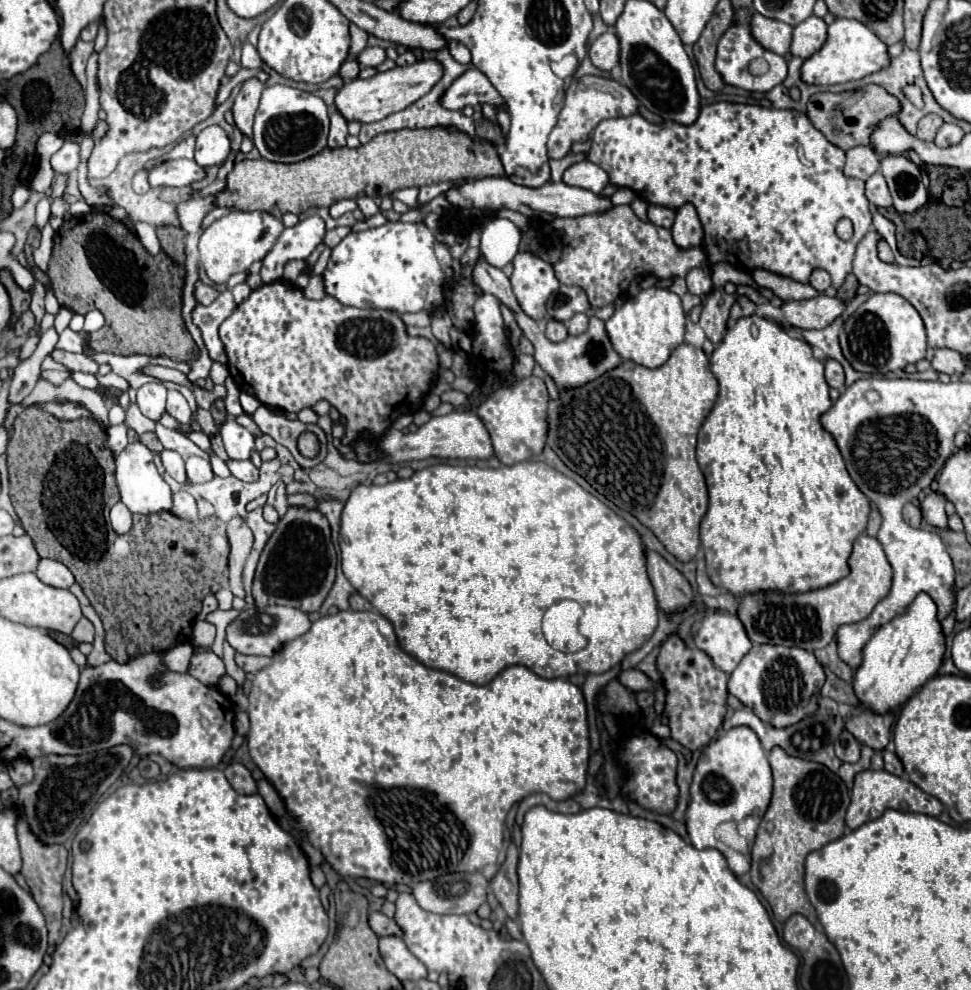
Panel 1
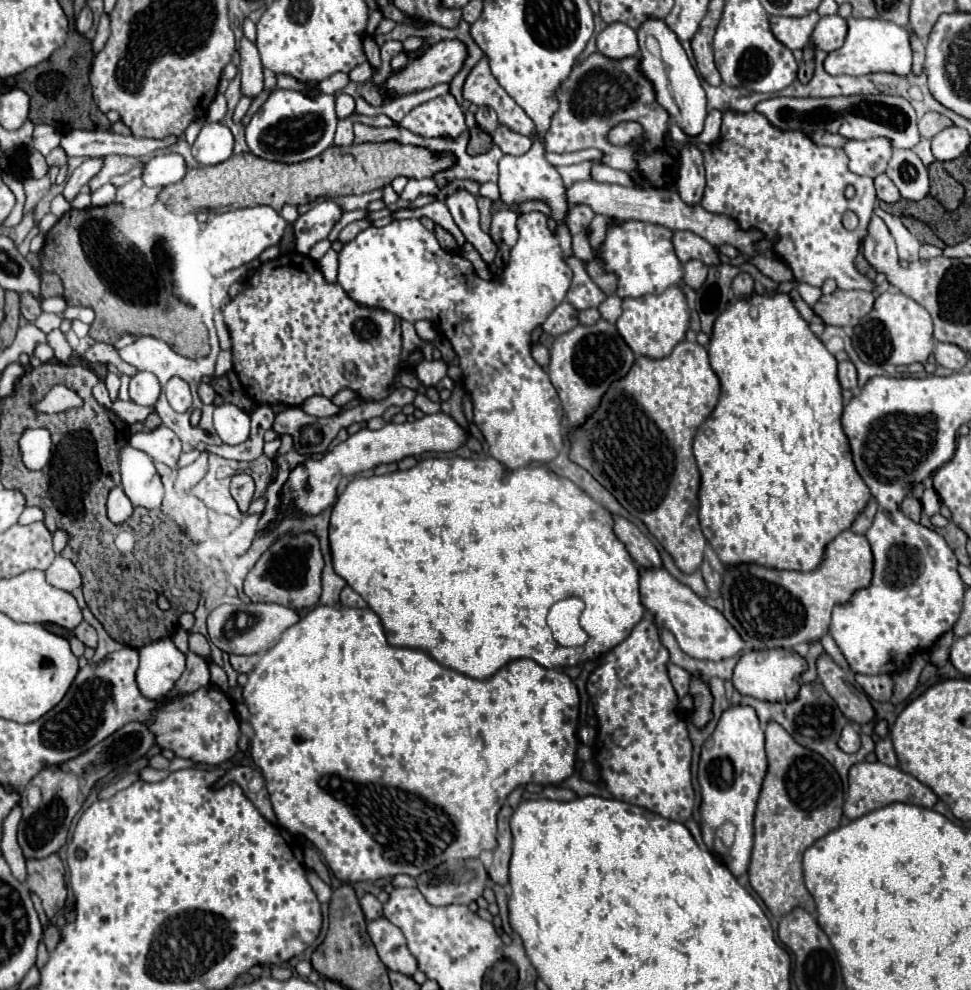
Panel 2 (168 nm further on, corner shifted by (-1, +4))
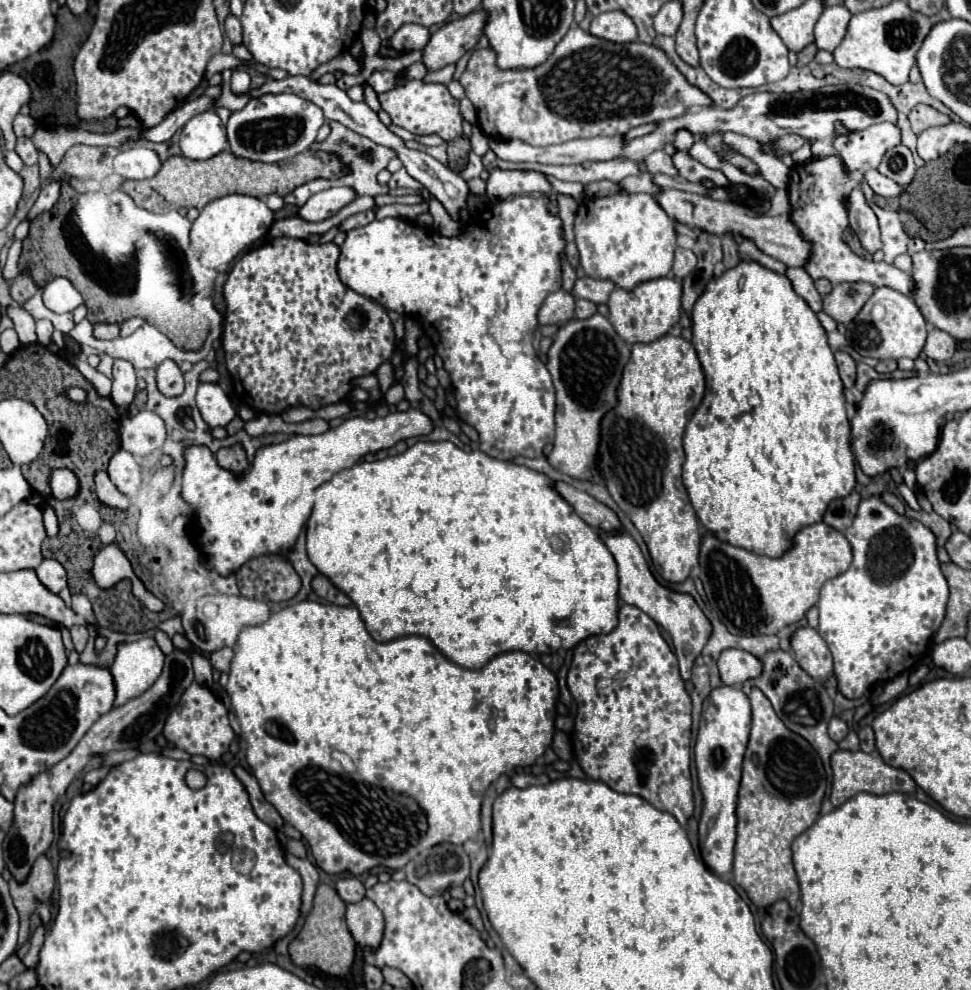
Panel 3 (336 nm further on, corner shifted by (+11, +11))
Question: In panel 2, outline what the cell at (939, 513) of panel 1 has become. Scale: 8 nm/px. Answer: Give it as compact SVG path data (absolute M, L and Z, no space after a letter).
M926 488L926 490L924 490L924 496L922 496L920 502L922 502L922 510L924 510L928 516L940 512L942 502L940 502L940 496L938 496L932 488Z

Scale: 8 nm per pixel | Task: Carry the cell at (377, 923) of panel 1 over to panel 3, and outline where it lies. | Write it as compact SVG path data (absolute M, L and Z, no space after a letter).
M356 877L340 879L340 881L336 883L336 891L338 891L340 899L342 899L344 903L348 903L348 905L350 905L350 903L358 903L358 901L362 901L364 895L366 895L364 885L362 885Z

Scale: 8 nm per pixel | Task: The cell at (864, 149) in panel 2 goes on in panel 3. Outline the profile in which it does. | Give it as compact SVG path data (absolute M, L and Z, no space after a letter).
M890 123L872 125L862 133L848 133L834 139L834 149L840 153L848 169L876 169L886 149L900 143L900 129Z

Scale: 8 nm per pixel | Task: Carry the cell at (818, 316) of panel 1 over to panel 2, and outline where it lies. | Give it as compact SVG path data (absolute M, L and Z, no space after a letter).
M836 290L830 296L822 296L812 308L826 324L854 328L870 312L874 300L876 296L866 290Z

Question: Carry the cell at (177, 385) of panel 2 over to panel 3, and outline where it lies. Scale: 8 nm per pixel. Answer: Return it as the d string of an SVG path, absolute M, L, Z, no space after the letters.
M164 361L156 369L156 385L162 395L178 397L184 391L184 377L180 367L174 361Z

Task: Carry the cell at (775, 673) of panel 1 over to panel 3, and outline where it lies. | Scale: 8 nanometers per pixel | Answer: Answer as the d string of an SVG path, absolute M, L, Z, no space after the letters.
M726 649L718 659L718 671L724 685L736 687L762 675L762 661L742 649Z

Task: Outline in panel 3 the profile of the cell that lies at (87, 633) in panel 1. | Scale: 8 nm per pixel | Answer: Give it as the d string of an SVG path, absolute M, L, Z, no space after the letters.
M74 625L74 627L70 627L70 633L72 633L74 649L78 653L82 653L82 649L86 647L86 641L88 641L88 629L84 625Z

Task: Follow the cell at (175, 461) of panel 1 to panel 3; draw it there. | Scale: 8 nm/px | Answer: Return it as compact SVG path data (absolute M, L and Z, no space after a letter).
M142 409L136 415L130 415L122 421L120 445L136 457L144 457L162 449L164 441L166 427L156 413Z

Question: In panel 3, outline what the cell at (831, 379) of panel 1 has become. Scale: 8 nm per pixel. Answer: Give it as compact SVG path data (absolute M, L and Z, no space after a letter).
M836 351L834 357L836 357L838 371L840 371L840 379L842 379L844 387L850 389L854 385L854 379L856 379L856 363L848 353L842 353L842 351Z

